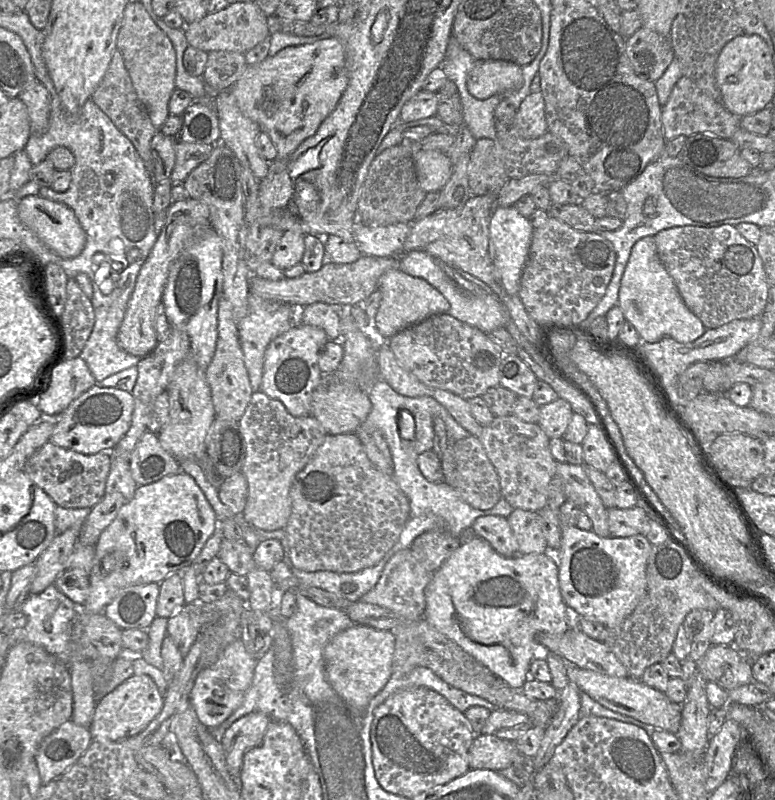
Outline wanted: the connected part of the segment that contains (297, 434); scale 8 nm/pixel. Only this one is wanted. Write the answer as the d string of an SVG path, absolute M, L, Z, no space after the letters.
M261 391L252 393L238 426L246 444L241 473L247 480L248 494L243 517L253 528L284 529L291 514L290 488L294 478L328 434L313 416L295 417L279 400Z

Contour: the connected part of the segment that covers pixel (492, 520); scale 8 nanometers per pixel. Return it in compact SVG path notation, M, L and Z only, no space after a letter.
M479 517L473 522L471 531L486 540L502 557L513 558L520 555L518 543L506 517Z

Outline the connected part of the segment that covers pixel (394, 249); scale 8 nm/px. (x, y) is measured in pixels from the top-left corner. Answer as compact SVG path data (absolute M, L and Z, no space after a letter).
M357 219L354 223L355 240L359 250L365 256L396 256L402 252L411 225L412 223L398 223L368 227Z

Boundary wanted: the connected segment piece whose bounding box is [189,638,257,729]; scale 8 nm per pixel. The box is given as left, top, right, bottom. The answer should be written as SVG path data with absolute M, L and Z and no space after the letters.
M237 638L221 650L215 662L199 671L190 691L189 701L204 726L213 729L221 725L241 706L251 685L256 664L257 660L246 651L241 639Z

